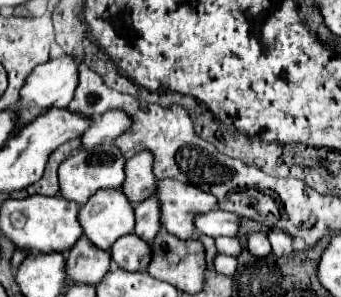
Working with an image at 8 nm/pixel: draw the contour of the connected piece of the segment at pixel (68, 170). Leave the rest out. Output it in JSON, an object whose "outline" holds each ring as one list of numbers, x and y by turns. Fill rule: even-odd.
{"outline":[[113,144,81,148,77,154,69,156,59,166,59,186,63,198,75,200,77,204,83,206,101,188,121,188,121,184,125,182,125,162,127,162,125,154]]}

